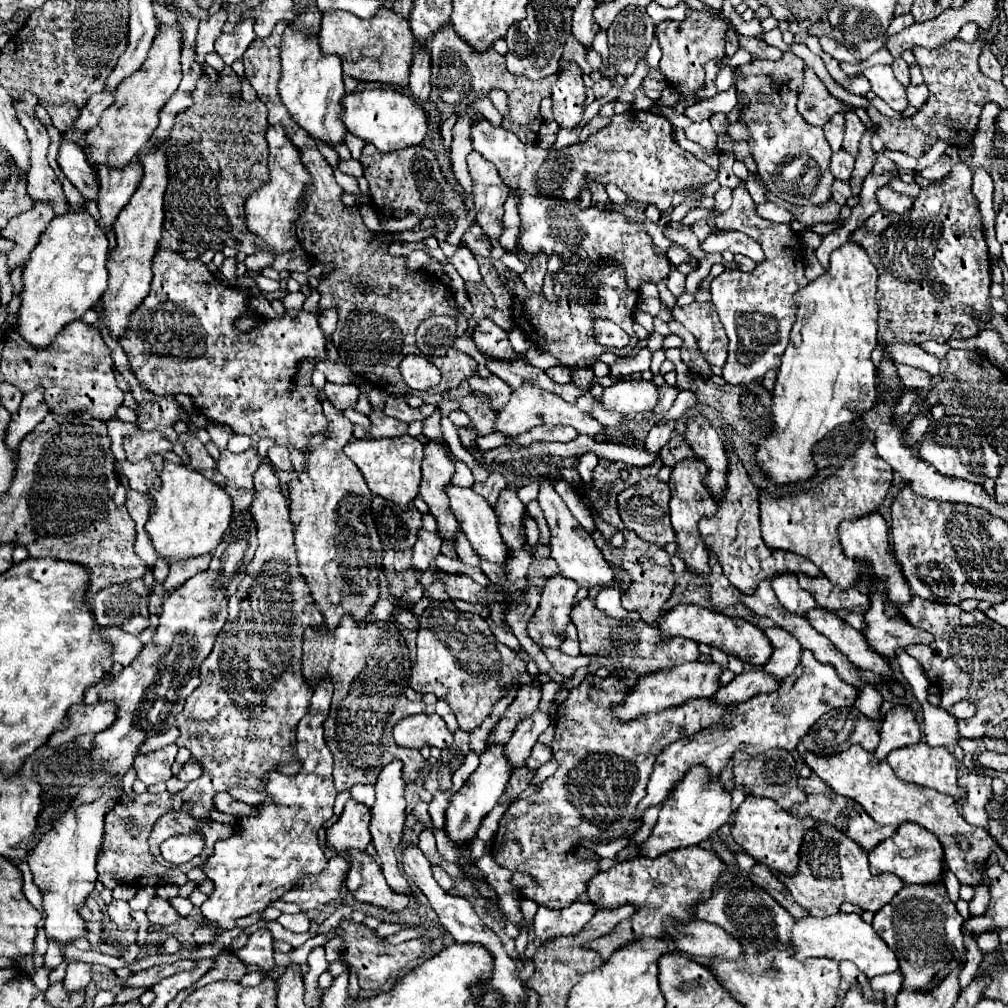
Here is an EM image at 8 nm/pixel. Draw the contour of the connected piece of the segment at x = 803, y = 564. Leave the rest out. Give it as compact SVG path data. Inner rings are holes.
M728 453L728 457L730 457L730 473L728 473L726 495L720 501L720 507L714 517L700 521L702 543L710 553L716 555L728 581L744 595L752 595L760 585L760 581L772 579L782 573L796 573L796 575L804 573L808 577L822 575L812 561L794 553L772 551L764 545L760 535L760 519L758 519L758 491L752 485L752 479L738 461L738 457L734 453Z

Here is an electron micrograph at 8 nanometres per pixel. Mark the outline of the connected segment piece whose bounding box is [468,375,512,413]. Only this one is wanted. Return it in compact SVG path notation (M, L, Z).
M472 375L468 381L476 393L486 393L492 399L490 407L496 413L500 413L500 409L508 403L508 399L512 395L512 389L504 381L500 381L500 377L496 377L496 375L490 375L488 379L480 379L478 375Z

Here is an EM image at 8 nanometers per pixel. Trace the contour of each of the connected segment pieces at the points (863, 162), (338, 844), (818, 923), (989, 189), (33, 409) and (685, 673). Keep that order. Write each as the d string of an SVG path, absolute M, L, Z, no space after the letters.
M866 131L866 135L862 137L860 141L860 153L856 157L856 167L854 167L854 173L852 173L852 181L850 181L850 187L852 187L852 193L858 195L860 193L860 187L864 183L864 179L868 177L868 173L872 171L874 163L876 163L876 153L872 151L872 145L870 145L870 131Z
M350 799L340 819L328 829L326 843L336 855L346 857L352 849L366 851L370 841L370 809Z
M836 913L826 919L818 917L806 917L798 919L792 929L792 943L796 957L828 957L832 961L852 961L868 979L884 973L898 971L898 959L894 951L884 943L884 939L872 929L872 925L864 923L860 915L844 915Z
M978 167L974 171L974 179L972 179L972 193L978 199L980 205L980 213L982 213L982 221L984 221L984 229L986 229L986 243L988 243L988 251L990 255L1000 257L1000 243L994 237L994 205L992 205L992 193L994 193L994 181L990 179L990 173L982 167Z
M34 389L32 393L24 395L20 409L12 415L10 423L8 423L8 431L4 437L4 443L10 451L14 451L14 463L18 461L18 445L20 441L48 415L48 405L44 405L44 397L42 397L42 389Z
M694 661L688 665L678 665L676 669L666 669L664 673L656 673L656 677L642 677L642 679L638 679L638 683L634 687L630 687L626 699L620 705L612 705L612 713L618 721L634 721L648 713L664 711L670 707L680 707L692 699L712 697L712 693L716 693L716 687L720 687L718 685L720 673L722 673L722 669L712 661L708 661L708 663Z

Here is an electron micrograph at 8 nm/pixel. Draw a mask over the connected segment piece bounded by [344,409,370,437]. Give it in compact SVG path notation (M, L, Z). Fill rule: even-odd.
M346 409L346 411L344 411L344 415L350 419L350 423L360 425L360 427L368 433L368 437L370 437L370 419L368 419L366 415L362 415L362 413L354 411L354 409Z

